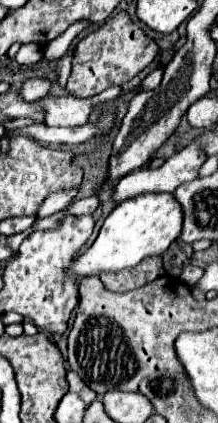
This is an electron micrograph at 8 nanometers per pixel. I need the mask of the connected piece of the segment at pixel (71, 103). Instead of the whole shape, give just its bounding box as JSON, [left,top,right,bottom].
[38,87,122,127]

